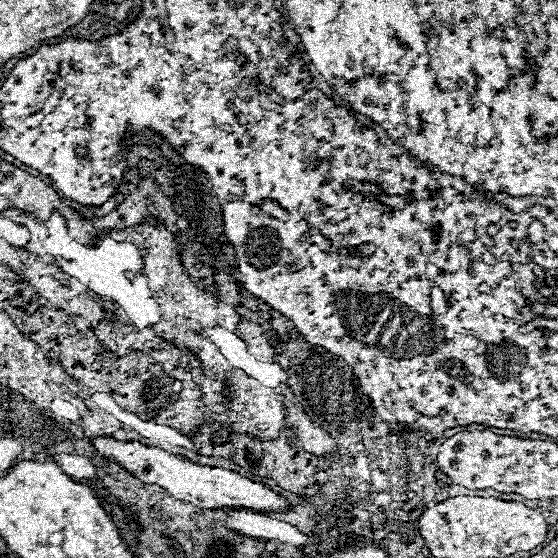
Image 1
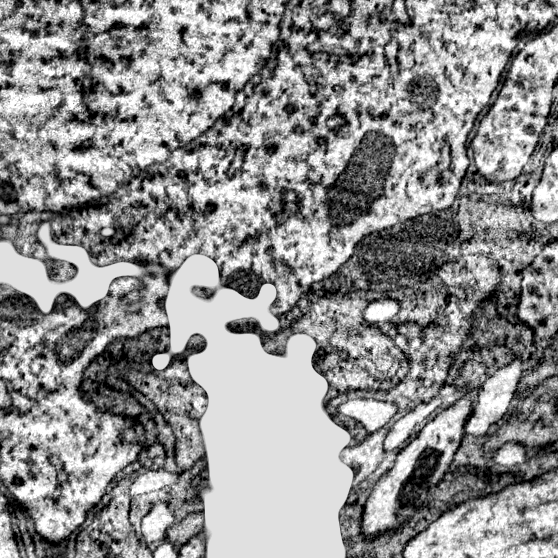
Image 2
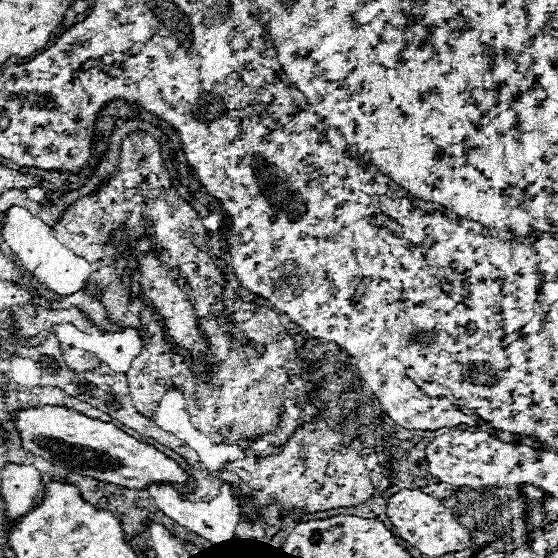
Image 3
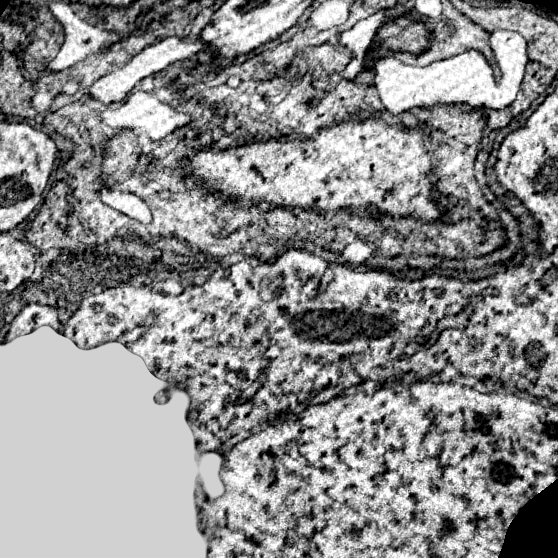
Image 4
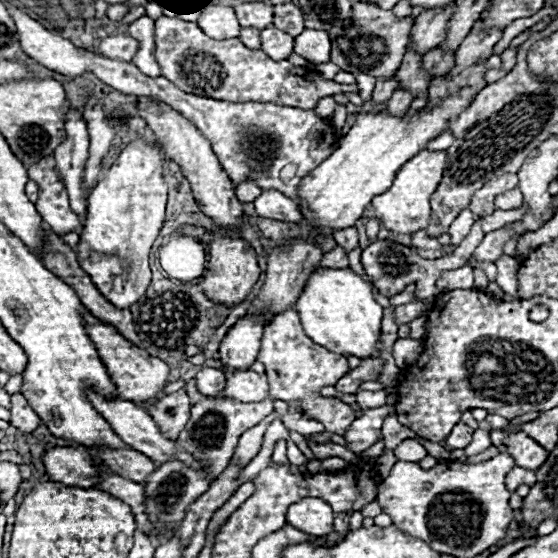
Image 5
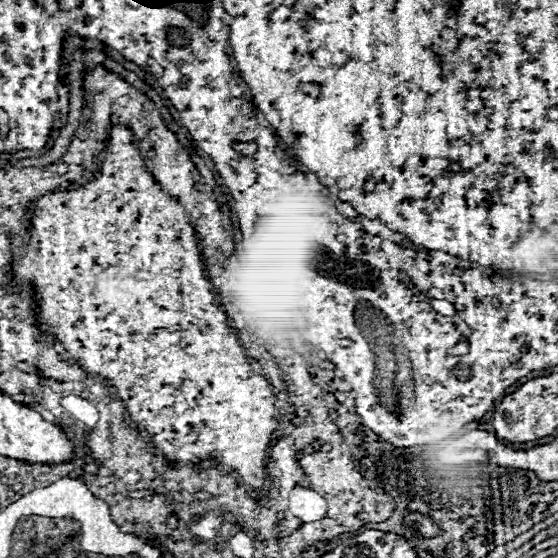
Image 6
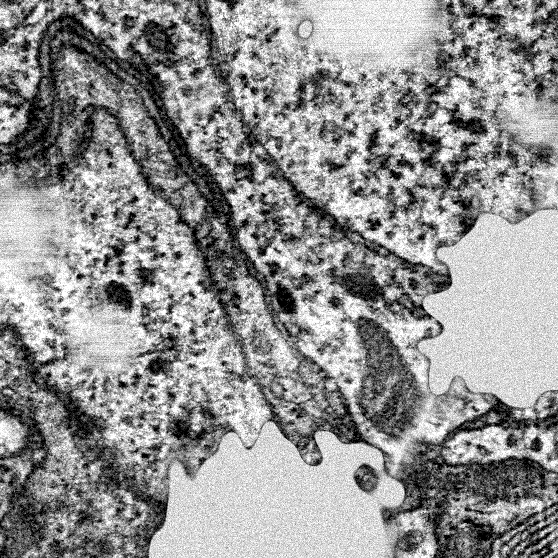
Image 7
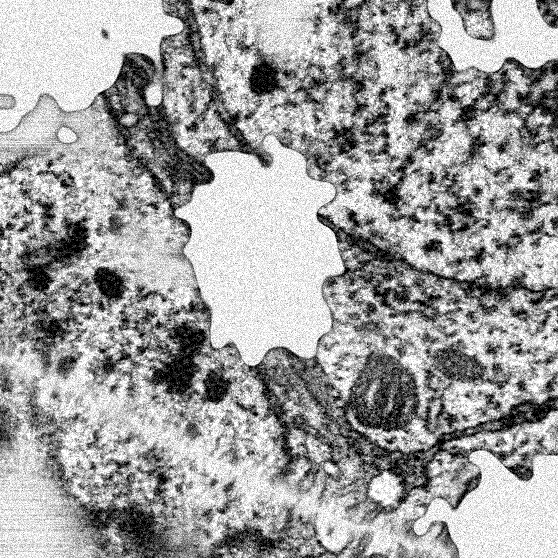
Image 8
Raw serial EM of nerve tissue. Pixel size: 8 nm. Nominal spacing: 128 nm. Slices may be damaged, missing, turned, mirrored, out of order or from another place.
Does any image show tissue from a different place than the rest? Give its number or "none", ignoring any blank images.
5

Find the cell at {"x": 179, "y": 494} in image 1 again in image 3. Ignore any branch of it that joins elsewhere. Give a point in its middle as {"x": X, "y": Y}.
{"x": 95, "y": 450}

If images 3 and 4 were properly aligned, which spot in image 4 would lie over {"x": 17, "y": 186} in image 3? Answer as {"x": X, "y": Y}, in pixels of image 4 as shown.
{"x": 500, "y": 110}

